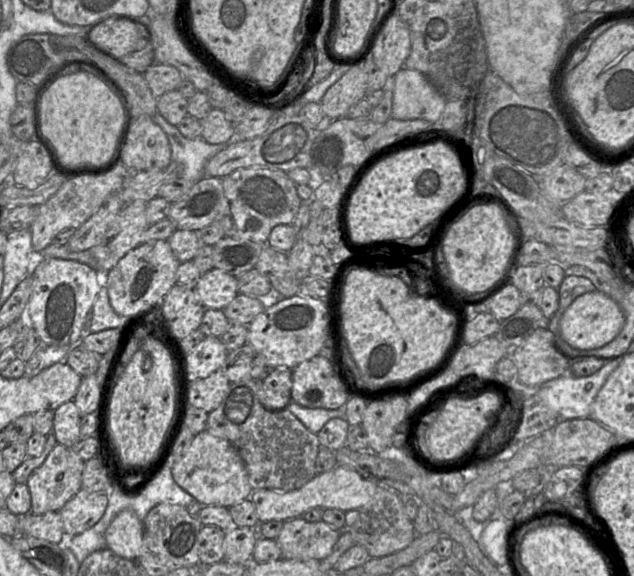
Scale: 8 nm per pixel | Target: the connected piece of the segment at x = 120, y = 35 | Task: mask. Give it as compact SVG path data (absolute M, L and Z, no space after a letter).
M109 18L91 32L91 41L109 57L121 60L136 50L141 26L147 26L130 18Z

